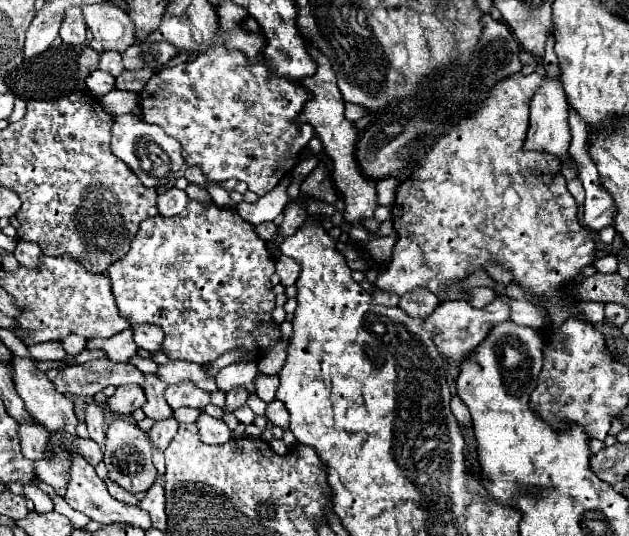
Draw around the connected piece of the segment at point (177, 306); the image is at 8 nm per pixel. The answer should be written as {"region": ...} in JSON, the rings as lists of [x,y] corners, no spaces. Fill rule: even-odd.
{"region":[[[190,200],[186,210],[178,216],[144,220],[128,254],[112,262],[106,274],[112,282],[116,302],[120,302],[120,316],[130,324],[158,324],[164,330],[160,350],[170,360],[188,360],[204,366],[234,348],[246,352],[250,360],[258,360],[264,350],[282,340],[280,326],[272,320],[272,310],[276,308],[276,296],[270,282],[274,258],[266,242],[254,232],[254,226],[242,220],[232,208],[218,208],[216,204],[202,206]],[[260,324],[264,324],[264,330],[258,330]]]}

